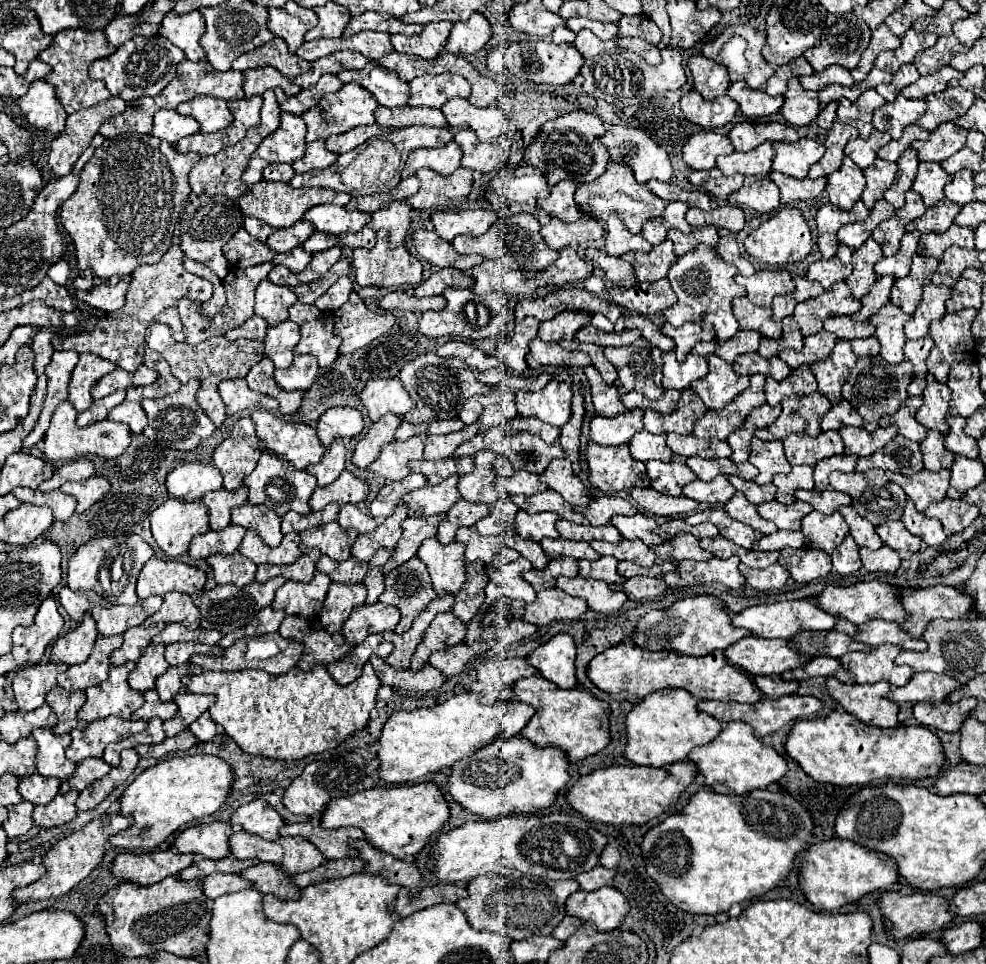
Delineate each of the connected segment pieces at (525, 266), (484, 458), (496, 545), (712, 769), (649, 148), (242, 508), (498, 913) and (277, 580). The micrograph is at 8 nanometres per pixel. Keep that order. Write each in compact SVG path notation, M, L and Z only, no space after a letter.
M519 213L519 215L507 217L507 219L499 219L493 225L493 229L489 229L481 237L459 235L459 237L453 239L453 247L457 249L457 253L465 253L465 255L477 253L477 255L483 255L487 259L499 261L501 268L507 268L507 277L503 277L503 281L505 281L505 287L507 287L507 291L504 292L509 296L511 296L511 289L515 285L519 285L519 281L523 281L521 277L527 277L529 271L547 269L559 257L559 251L553 251L545 245L543 237L539 235L539 221L529 213Z
M479 451L475 455L475 469L467 475L459 477L459 493L463 499L473 503L487 503L493 505L499 497L495 489L495 453L493 451Z
M461 527L455 539L467 545L465 551L467 563L471 561L483 561L485 565L509 563L509 545L501 537L483 537L473 527Z
M725 723L721 735L689 753L689 761L695 763L697 775L721 795L743 795L755 789L767 789L787 773L787 761L771 745L761 743L745 723Z
M603 125L607 131L601 137L601 145L609 149L611 161L625 159L625 163L633 169L637 183L647 183L649 179L671 179L673 165L667 151L659 143L655 143L645 131L627 125Z
M245 503L235 507L231 511L231 523L241 525L245 529L255 529L269 547L277 547L283 539L281 517L273 513L273 509L267 509L265 505Z
M481 875L469 881L469 897L455 905L465 913L469 925L477 931L495 931L511 939L527 939L529 935L551 935L565 917L565 899L579 889L577 881L547 881L531 875Z
M273 577L267 583L249 583L245 587L235 587L235 585L217 585L211 591L203 591L201 595L195 597L195 605L201 611L201 629L217 629L221 635L227 635L235 629L241 629L245 625L249 625L249 621L253 621L253 617L257 615L257 611L261 611L263 607L269 607L275 591L285 583L285 577Z

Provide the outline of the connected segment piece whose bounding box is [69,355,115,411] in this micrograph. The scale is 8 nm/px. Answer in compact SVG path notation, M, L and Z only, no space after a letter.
M79 355L79 363L69 383L69 401L77 411L87 411L91 407L91 387L113 369L115 365L107 359L101 359L99 355Z

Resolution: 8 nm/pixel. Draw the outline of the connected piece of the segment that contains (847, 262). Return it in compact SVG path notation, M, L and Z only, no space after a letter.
M839 244L837 253L831 259L821 259L821 261L815 261L809 265L807 277L813 281L819 281L823 285L823 289L827 291L833 283L843 281L847 275L851 274L851 269L853 269L851 253L853 251L849 247Z

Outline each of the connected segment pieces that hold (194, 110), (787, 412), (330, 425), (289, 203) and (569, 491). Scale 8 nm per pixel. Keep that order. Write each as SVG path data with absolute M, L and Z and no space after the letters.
M193 97L177 107L181 115L193 117L201 125L201 133L215 133L233 123L233 115L223 99L213 97Z
M817 391L809 397L787 397L785 401L781 401L781 405L783 413L779 415L779 419L765 429L757 429L755 431L757 439L781 441L791 433L805 433L817 437L821 433L819 423L823 415L831 409L827 397L823 397Z
M353 407L327 409L317 423L317 435L325 447L329 447L337 437L351 439L361 431L363 431L363 417L361 411Z
M261 179L257 185L253 185L249 189L249 193L245 193L241 199L239 199L239 205L241 205L241 211L249 217L255 217L255 219L261 219L265 221L269 227L273 229L285 229L285 227L291 227L293 223L297 223L303 213L315 205L321 205L321 203L331 203L331 205L339 205L339 207L345 207L349 203L351 195L349 193L337 193L337 191L331 191L331 189L295 189L291 187L289 183L275 183L275 181L265 181Z
M563 457L563 459L553 459L553 461L549 463L549 467L545 469L545 473L539 475L539 477L541 477L541 481L543 481L549 489L561 493L561 497L563 497L567 503L571 503L573 507L577 507L577 505L589 505L591 499L593 499L591 489L587 489L587 487L583 485L583 481L573 473L571 461L569 461L567 457Z

